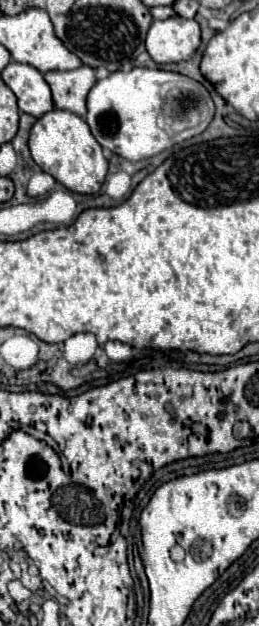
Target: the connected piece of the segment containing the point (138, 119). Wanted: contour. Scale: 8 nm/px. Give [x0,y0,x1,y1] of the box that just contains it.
[86,68,184,162]

